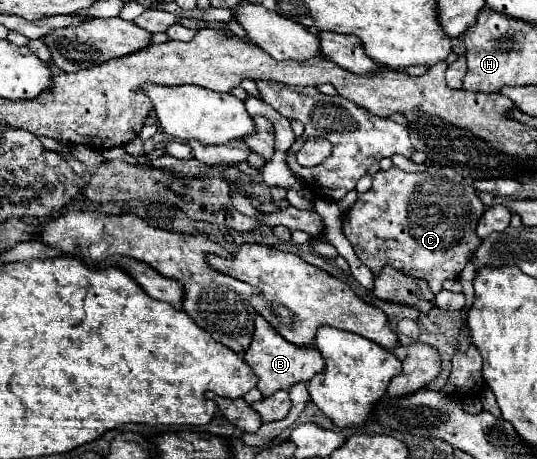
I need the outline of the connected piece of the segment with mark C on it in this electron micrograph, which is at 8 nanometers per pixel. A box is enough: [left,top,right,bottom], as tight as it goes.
[343,165,485,293]

